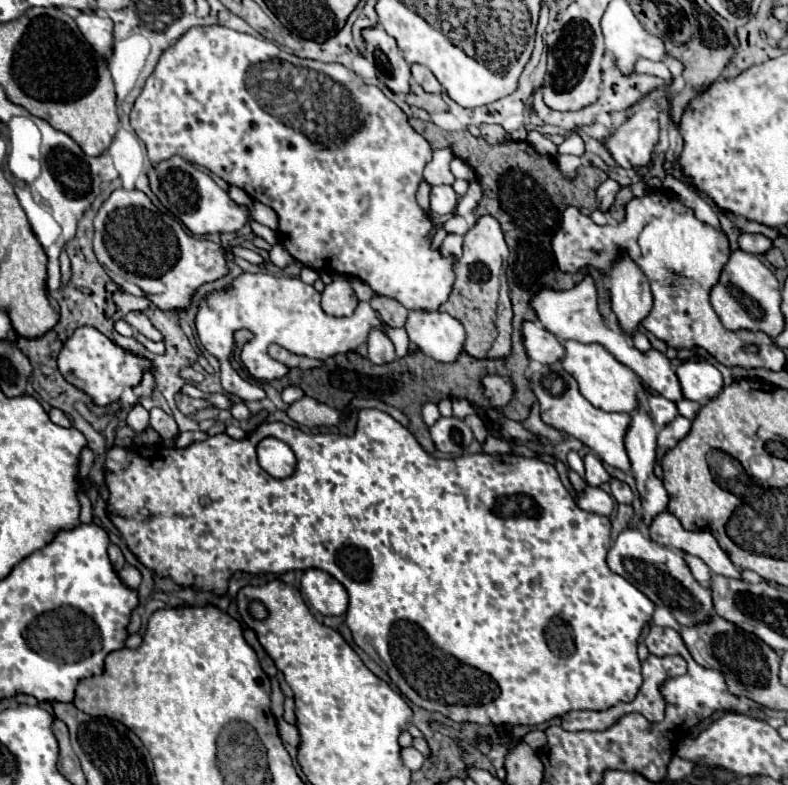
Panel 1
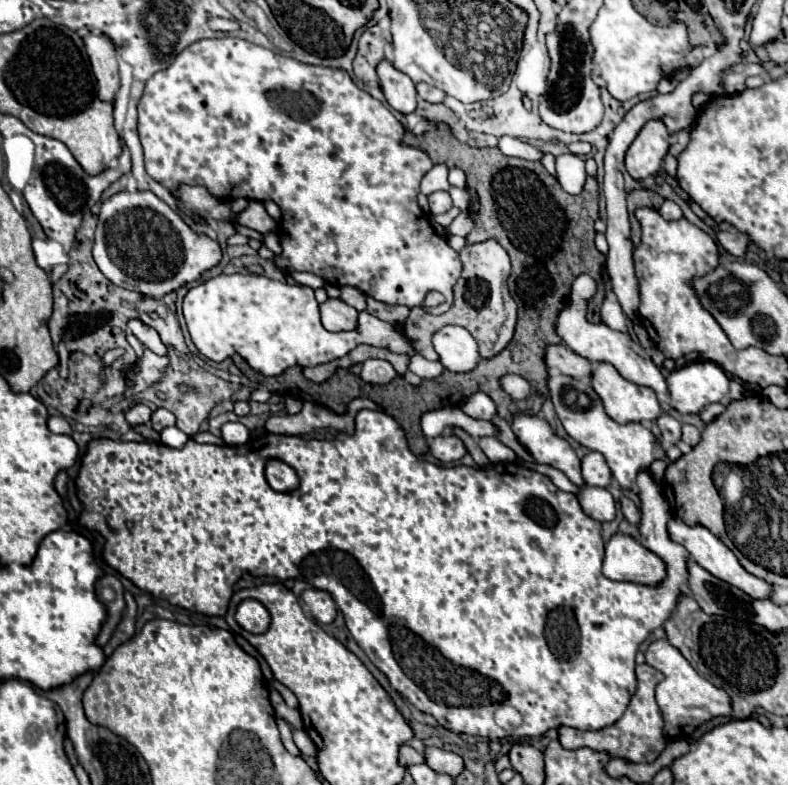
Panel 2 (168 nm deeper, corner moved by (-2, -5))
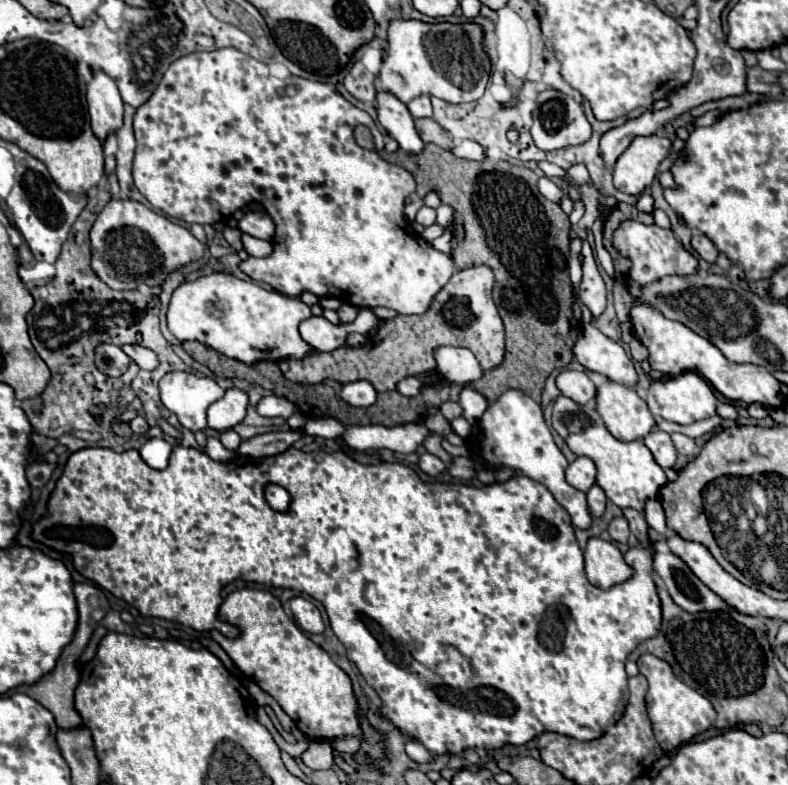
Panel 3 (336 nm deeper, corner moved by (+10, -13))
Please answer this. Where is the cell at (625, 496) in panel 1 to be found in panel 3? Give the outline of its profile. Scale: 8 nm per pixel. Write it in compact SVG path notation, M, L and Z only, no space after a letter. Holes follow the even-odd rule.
M619 516L619 518L613 518L607 530L609 530L609 534L611 534L611 538L613 538L615 542L629 542L629 538L631 538L629 524L627 524L627 520L621 518L621 516Z

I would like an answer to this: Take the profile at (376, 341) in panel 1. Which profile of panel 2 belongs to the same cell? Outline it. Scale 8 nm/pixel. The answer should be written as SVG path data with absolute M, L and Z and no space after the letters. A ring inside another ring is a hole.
M367 360L367 362L363 362L359 376L363 382L367 382L371 386L383 386L383 384L391 382L397 376L397 372L385 360Z

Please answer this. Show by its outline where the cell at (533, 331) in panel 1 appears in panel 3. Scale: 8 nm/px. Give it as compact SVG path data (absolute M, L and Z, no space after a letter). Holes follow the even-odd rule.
M565 370L557 376L557 388L563 396L579 402L579 404L591 404L595 398L595 386L587 378L585 372Z

